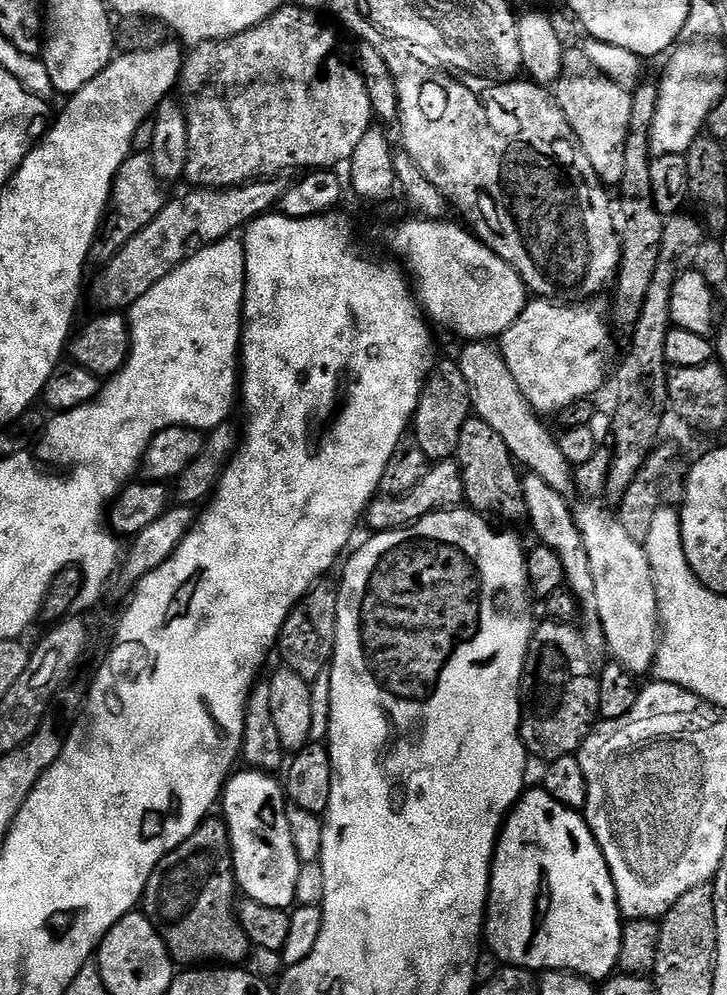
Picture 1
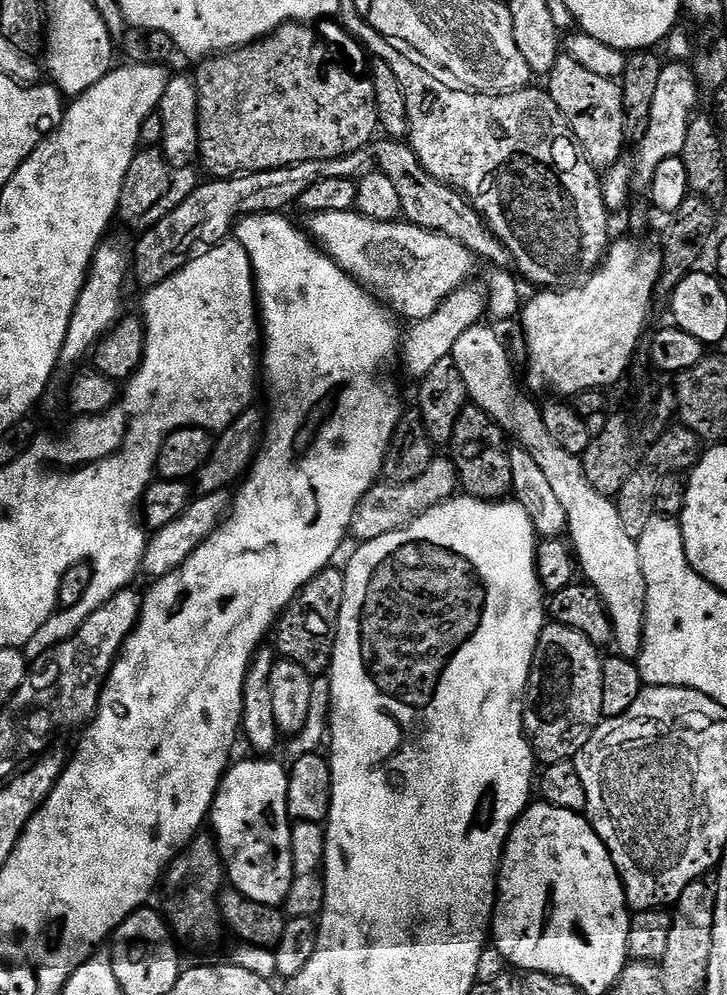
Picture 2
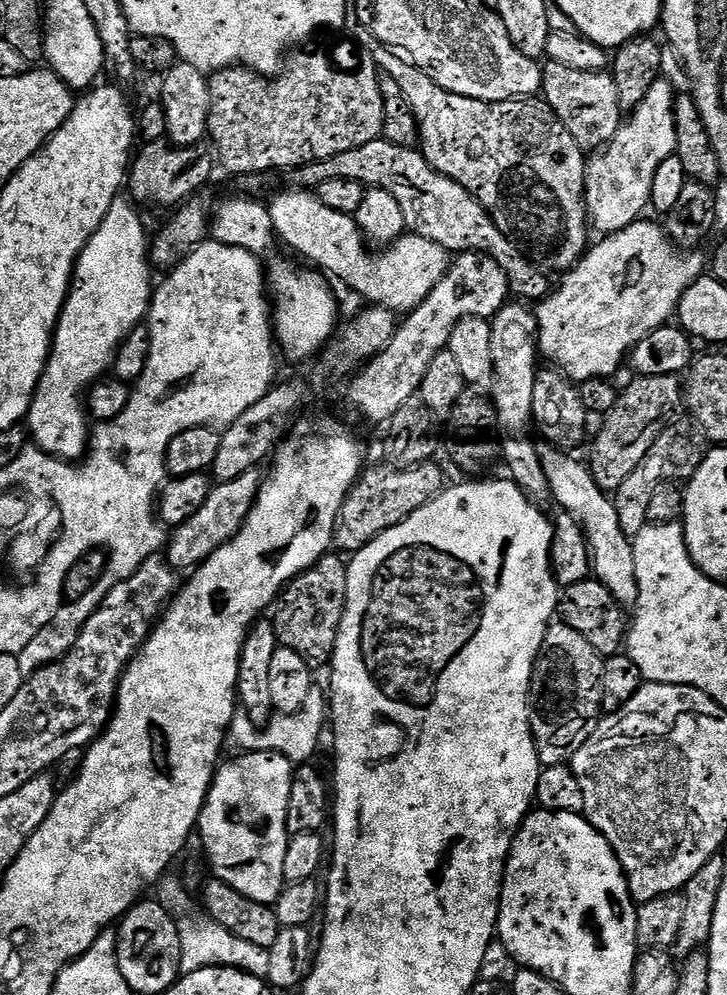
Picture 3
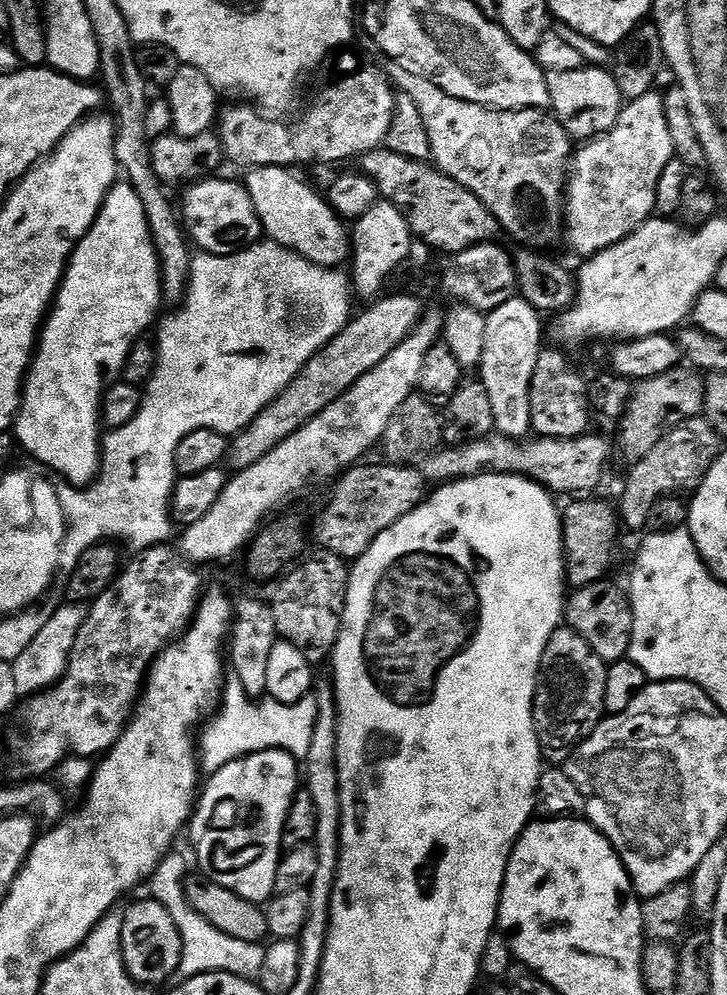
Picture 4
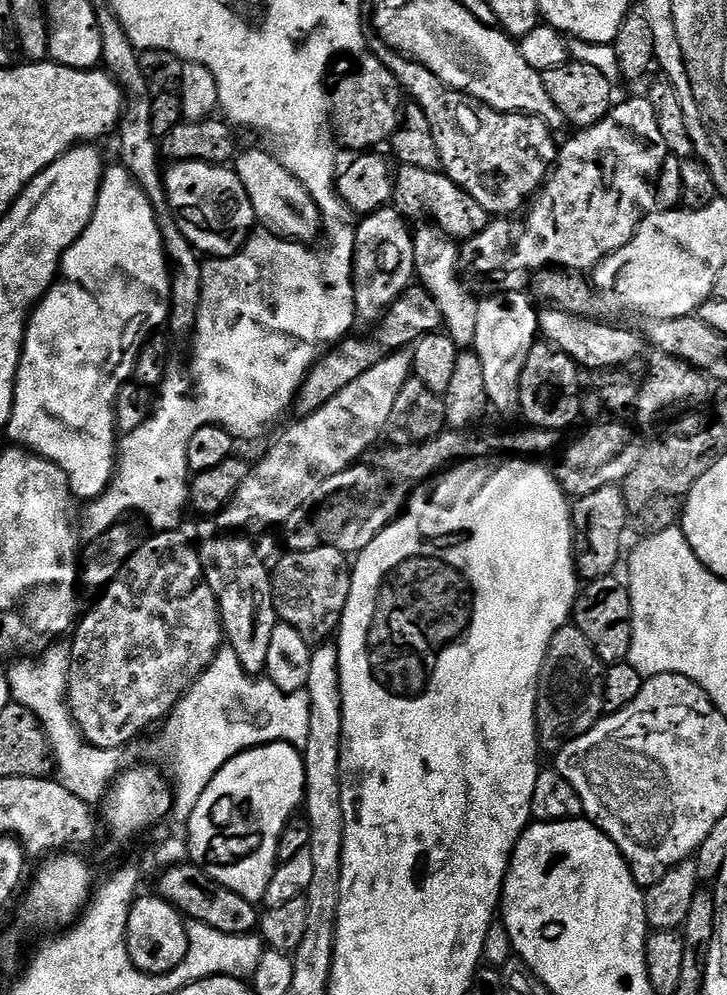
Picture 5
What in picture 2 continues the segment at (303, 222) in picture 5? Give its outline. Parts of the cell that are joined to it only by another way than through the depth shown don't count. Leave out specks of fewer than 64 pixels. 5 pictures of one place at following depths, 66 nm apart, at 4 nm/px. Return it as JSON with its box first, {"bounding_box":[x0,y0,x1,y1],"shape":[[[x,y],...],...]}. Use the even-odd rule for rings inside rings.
{"bounding_box":[306,211,478,322],"shape":[[[358,211],[350,212],[317,212],[306,225],[306,231],[315,243],[320,245],[320,250],[325,252],[335,264],[352,277],[364,288],[368,289],[377,300],[390,306],[397,317],[405,316],[408,322],[425,320],[438,310],[438,306],[454,290],[473,279],[472,271],[478,265],[477,257],[472,255],[462,242],[454,238],[446,238],[446,234],[431,232],[420,228],[416,224],[407,222],[378,222],[366,218]]]}

